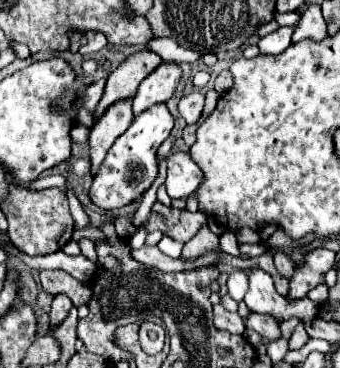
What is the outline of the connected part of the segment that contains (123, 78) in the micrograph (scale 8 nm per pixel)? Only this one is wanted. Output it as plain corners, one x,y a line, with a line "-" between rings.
137,52
133,56
129,56
115,72
111,72
111,76
107,78
107,84
105,84
105,90
103,90
103,96
93,112
93,120
97,122
103,112
113,104
113,102
119,102
119,100
125,100
125,98
131,98
137,90
137,86
141,84
141,80
145,76
149,76
157,66
161,64
161,58
155,54
155,52

